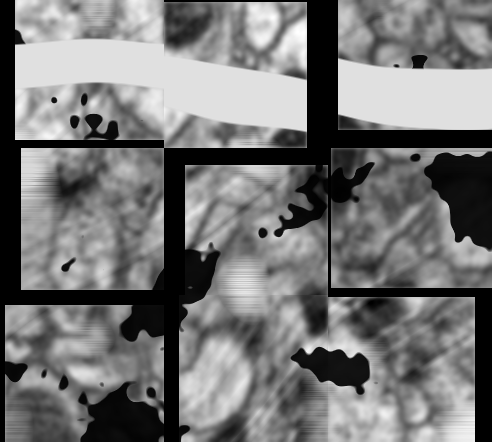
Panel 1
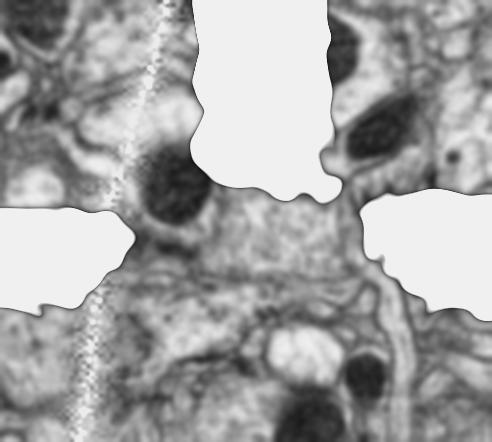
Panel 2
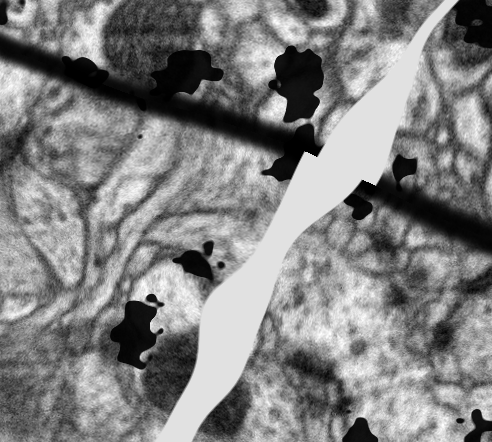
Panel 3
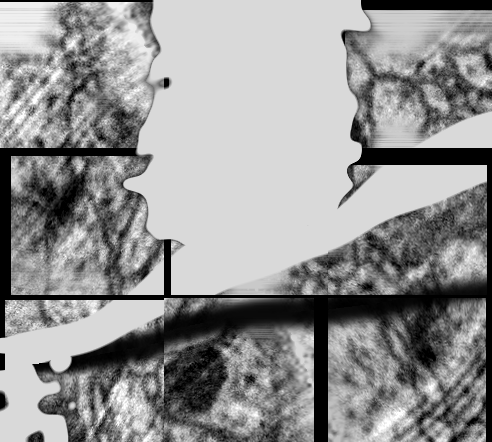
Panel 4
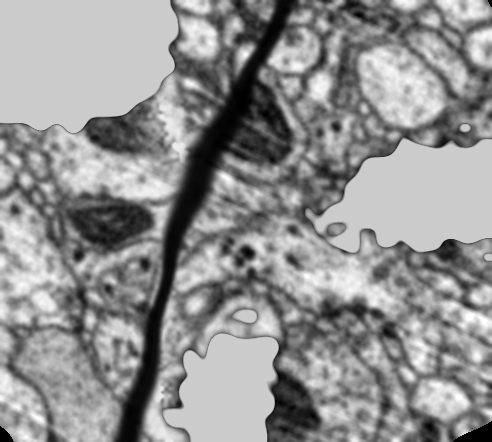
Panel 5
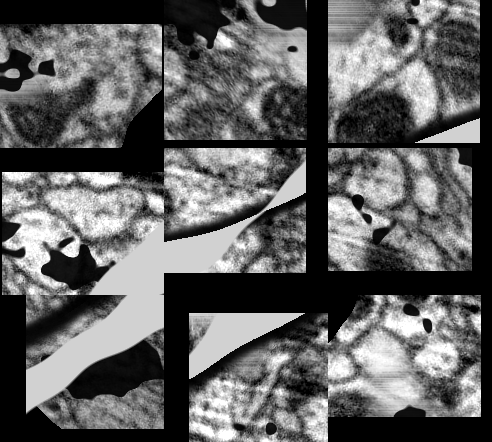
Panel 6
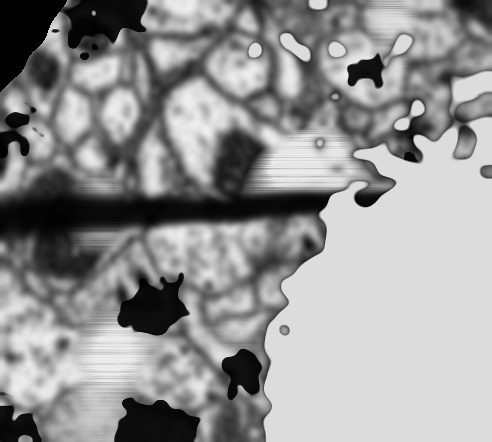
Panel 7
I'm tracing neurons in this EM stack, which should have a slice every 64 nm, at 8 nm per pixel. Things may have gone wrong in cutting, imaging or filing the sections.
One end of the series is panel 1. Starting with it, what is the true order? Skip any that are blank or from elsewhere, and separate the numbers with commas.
1, 4, 3, 5, 2, 7, 6

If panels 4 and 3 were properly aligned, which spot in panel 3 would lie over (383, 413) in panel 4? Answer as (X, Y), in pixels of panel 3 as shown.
(400, 404)

